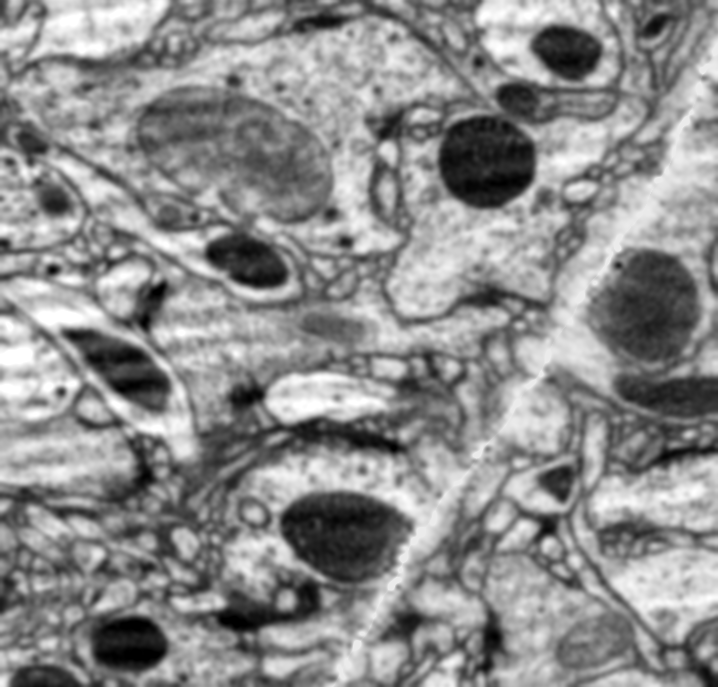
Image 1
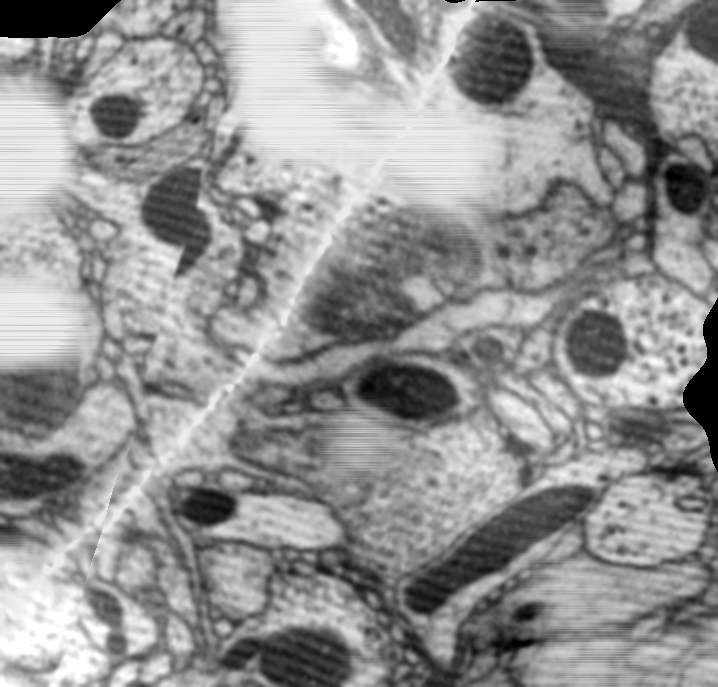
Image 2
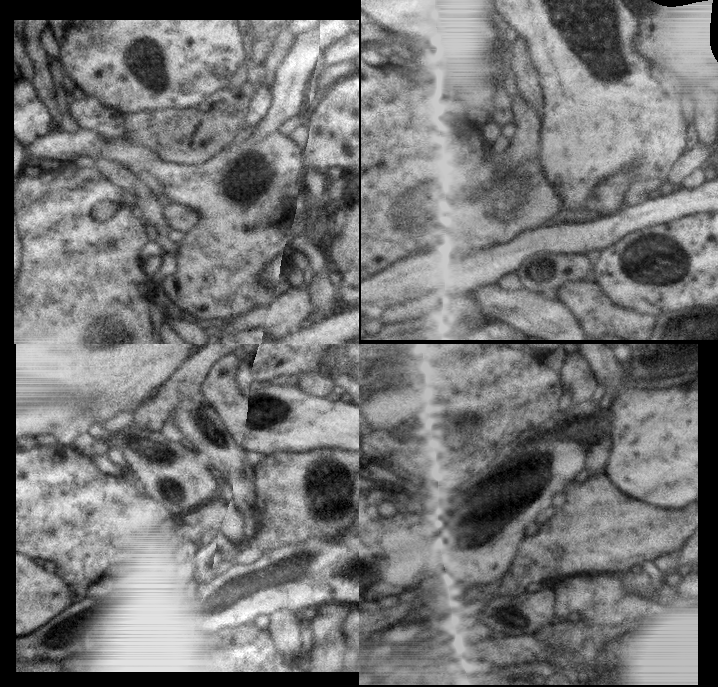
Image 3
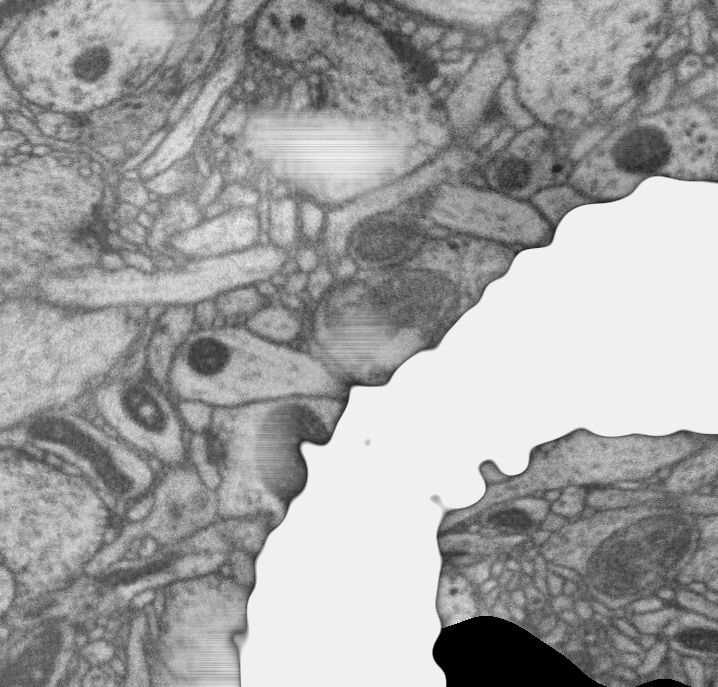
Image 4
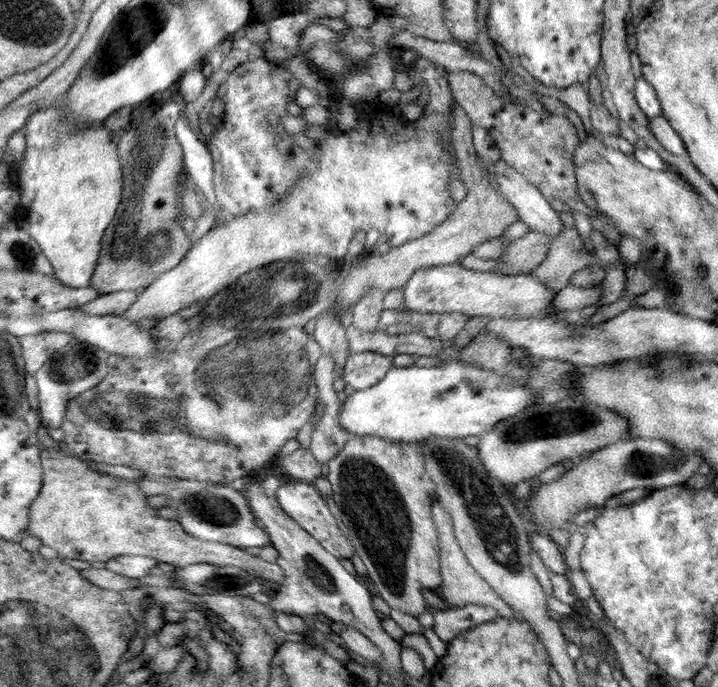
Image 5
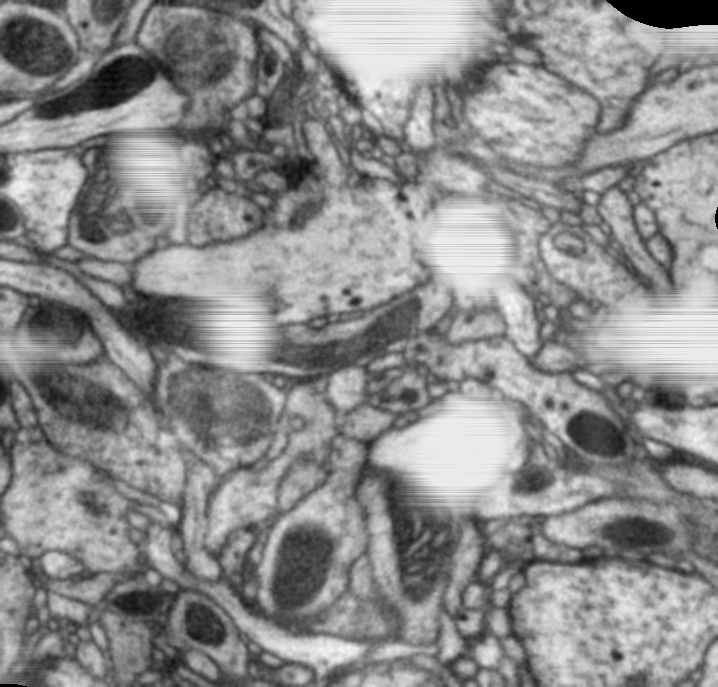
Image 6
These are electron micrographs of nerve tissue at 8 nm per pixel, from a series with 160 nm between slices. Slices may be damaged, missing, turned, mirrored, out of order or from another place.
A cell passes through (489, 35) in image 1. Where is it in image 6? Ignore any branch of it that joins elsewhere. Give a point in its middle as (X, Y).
(524, 113)

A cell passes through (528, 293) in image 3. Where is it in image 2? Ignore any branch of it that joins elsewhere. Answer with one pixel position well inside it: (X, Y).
(525, 423)

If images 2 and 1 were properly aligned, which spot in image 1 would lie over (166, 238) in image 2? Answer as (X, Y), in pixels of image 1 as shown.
(499, 198)

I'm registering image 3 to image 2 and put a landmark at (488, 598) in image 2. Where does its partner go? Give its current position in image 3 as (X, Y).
(538, 523)

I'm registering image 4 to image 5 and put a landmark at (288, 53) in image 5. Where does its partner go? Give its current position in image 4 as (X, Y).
(323, 21)

